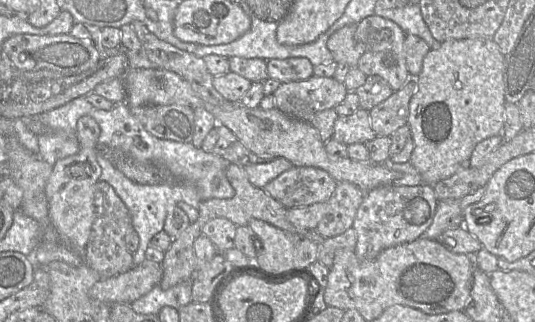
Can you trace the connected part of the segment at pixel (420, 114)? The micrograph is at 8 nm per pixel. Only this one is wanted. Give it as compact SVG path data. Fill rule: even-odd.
M491 38L450 39L442 42L437 49L430 49L423 59L422 70L418 75L418 86L409 103L409 116L407 125L411 128L414 149L410 157L411 164L420 173L423 184L434 186L457 171L469 166L469 159L475 146L482 140L501 135L504 126L504 55Z

